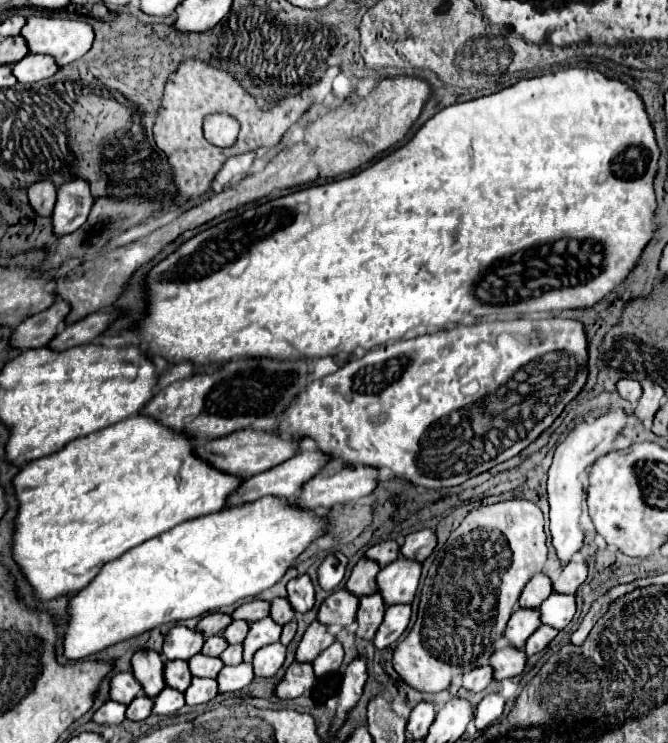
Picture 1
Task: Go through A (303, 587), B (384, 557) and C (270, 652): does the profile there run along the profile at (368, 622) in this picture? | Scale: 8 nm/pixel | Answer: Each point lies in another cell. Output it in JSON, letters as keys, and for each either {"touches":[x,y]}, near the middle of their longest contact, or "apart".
{"A":"apart","B":"apart","C":"apart"}

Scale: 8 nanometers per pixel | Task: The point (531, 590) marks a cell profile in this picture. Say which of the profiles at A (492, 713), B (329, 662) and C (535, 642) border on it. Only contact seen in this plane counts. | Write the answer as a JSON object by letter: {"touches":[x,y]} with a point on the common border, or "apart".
{"A":"apart","B":"apart","C":"apart"}

